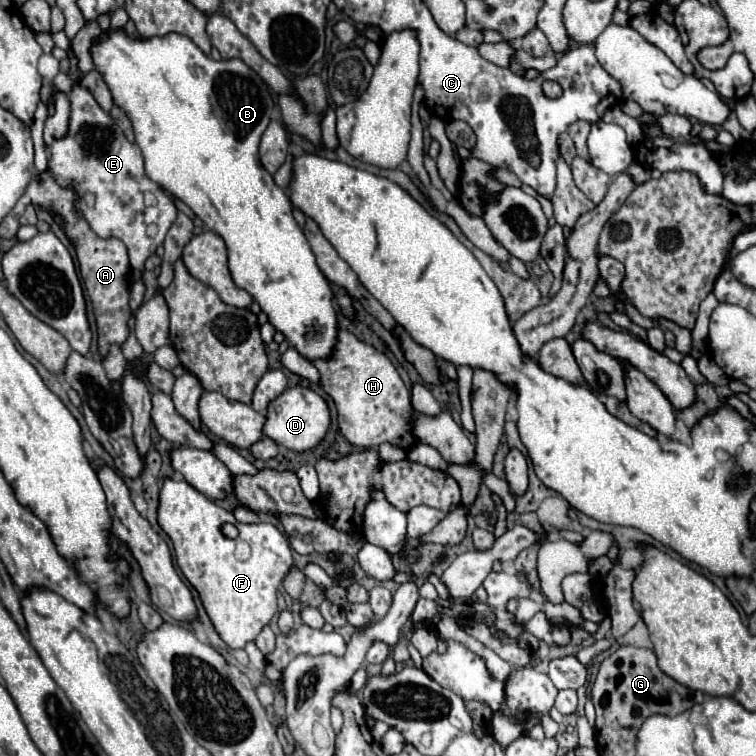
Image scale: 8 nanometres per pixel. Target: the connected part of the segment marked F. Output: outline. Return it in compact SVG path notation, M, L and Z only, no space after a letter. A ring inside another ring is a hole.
M169 477L163 479L159 495L159 525L171 537L177 565L197 589L221 639L233 649L243 649L277 611L277 587L293 565L287 537L271 523L239 523L231 511L209 501L209 497L195 491L187 481L175 481ZM225 523L233 523L239 529L237 539L229 539L221 533ZM239 541L247 541L251 547L251 555L245 561L235 557L235 545Z

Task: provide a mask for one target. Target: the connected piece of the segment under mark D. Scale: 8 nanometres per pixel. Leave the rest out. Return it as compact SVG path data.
M293 387L283 391L267 409L267 423L263 433L271 437L277 445L285 445L291 451L307 451L319 445L331 425L331 411L327 401L309 387Z

